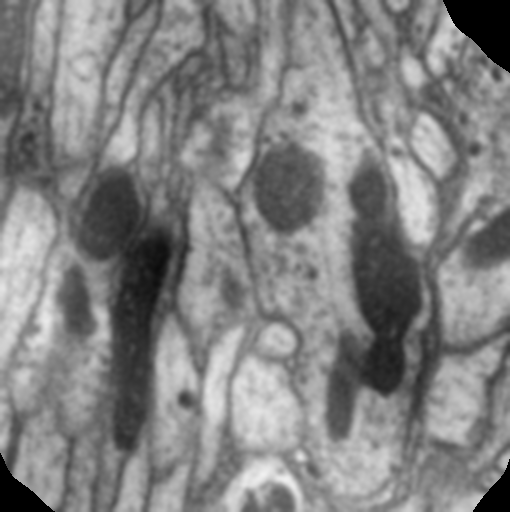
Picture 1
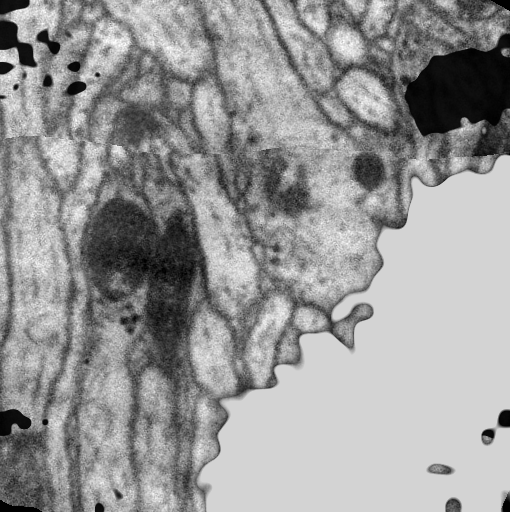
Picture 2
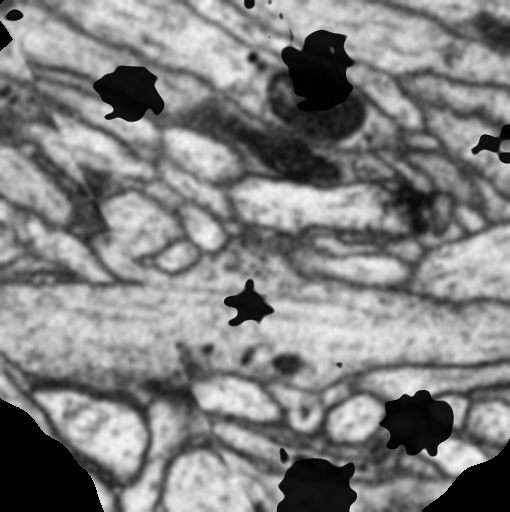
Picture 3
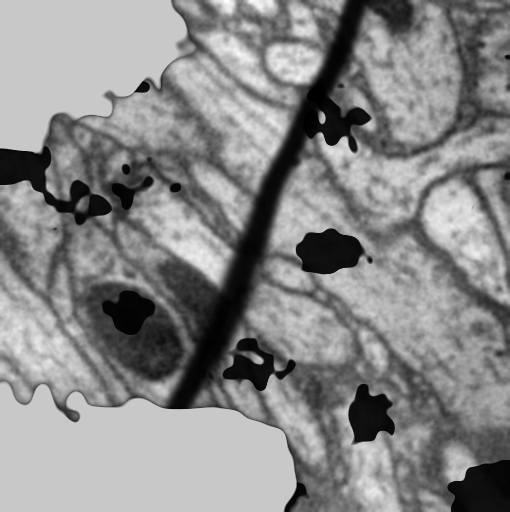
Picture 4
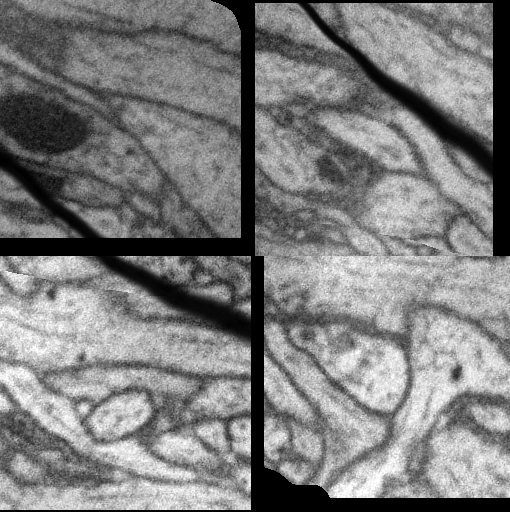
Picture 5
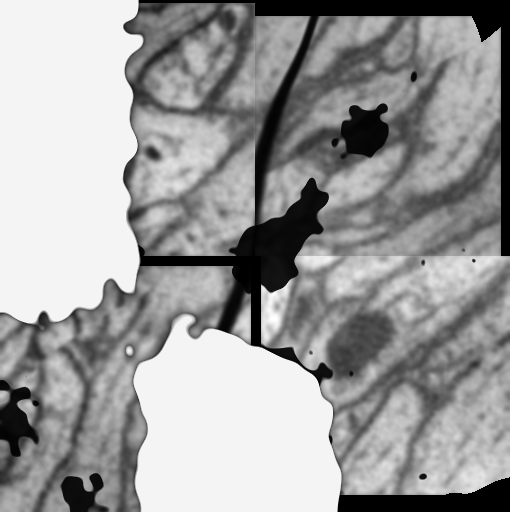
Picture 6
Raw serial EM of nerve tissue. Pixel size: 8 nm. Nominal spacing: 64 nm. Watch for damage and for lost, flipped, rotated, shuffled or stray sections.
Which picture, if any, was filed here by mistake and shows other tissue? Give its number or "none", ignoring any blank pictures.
none

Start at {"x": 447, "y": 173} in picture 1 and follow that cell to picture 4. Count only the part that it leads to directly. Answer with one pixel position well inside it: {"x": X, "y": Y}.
{"x": 301, "y": 66}

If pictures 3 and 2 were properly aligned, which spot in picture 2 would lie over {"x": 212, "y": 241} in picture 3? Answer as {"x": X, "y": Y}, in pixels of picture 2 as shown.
{"x": 283, "y": 291}

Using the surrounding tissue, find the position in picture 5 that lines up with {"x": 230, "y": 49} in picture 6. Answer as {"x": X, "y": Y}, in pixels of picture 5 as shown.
{"x": 335, "y": 325}

